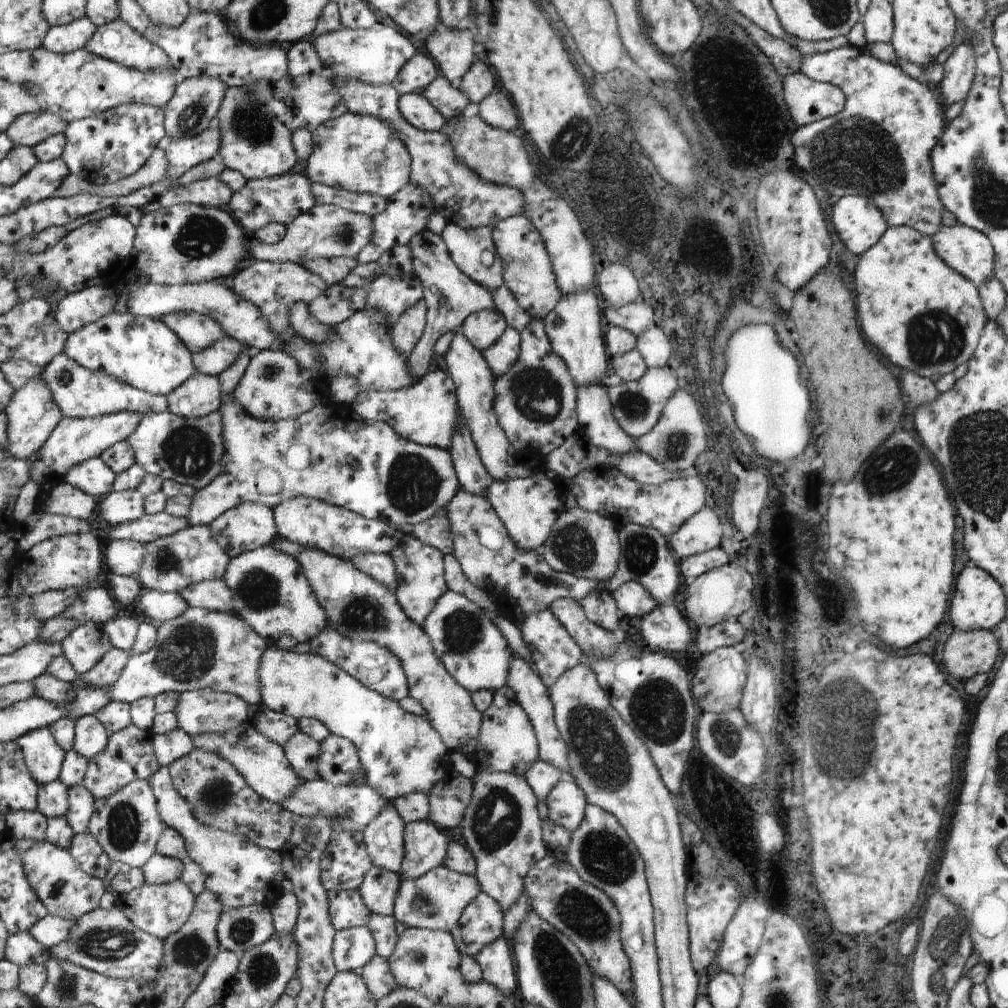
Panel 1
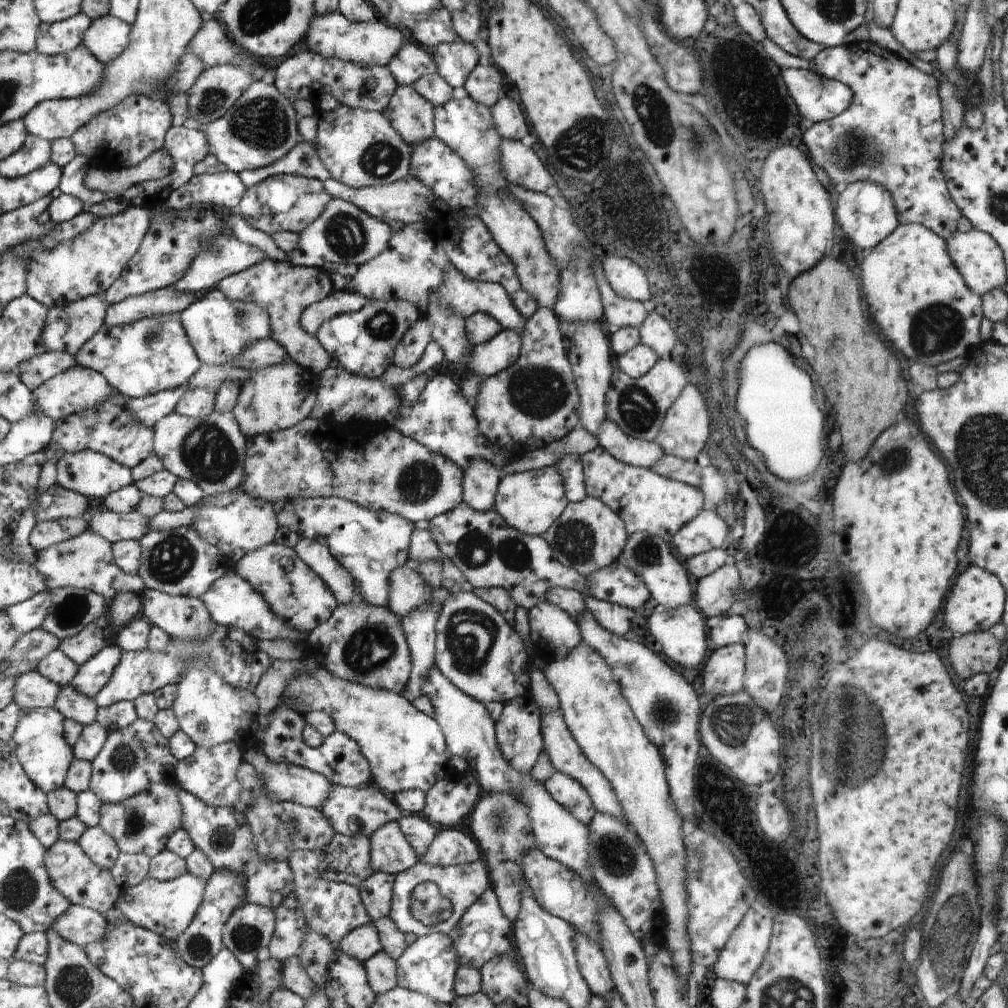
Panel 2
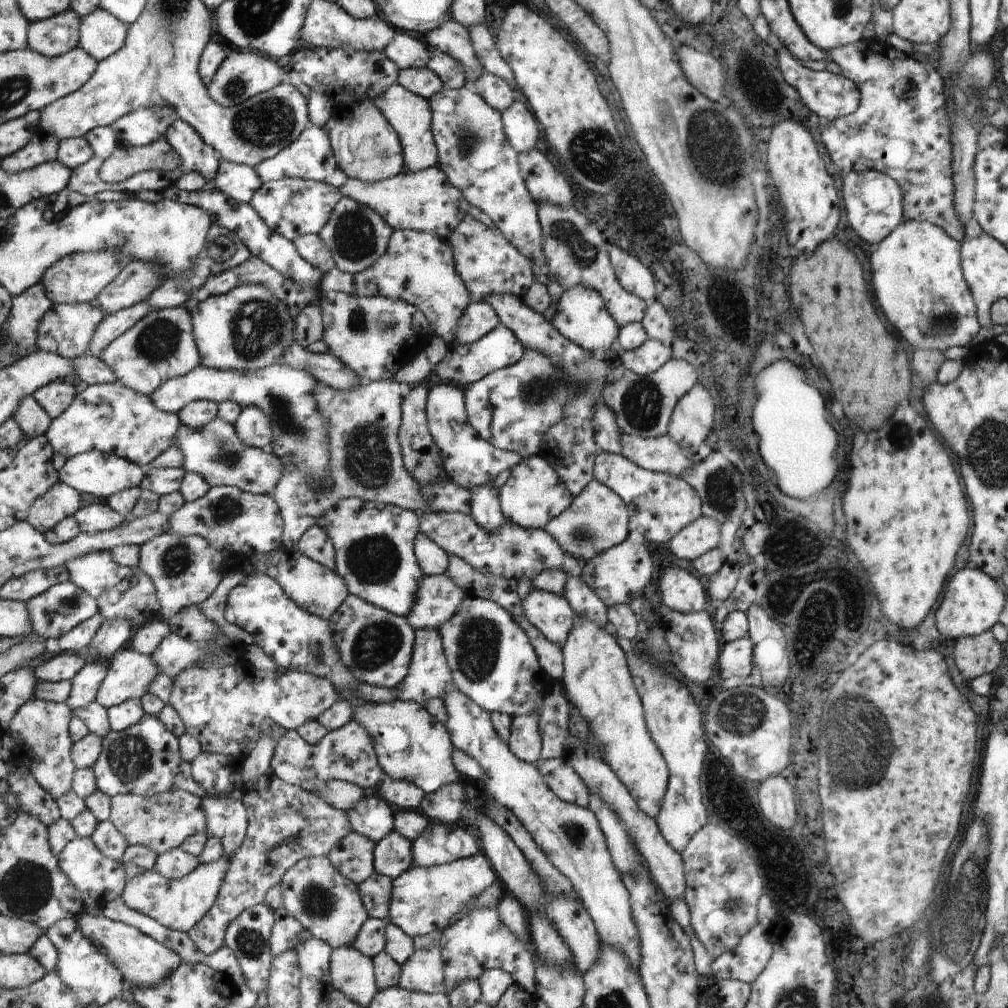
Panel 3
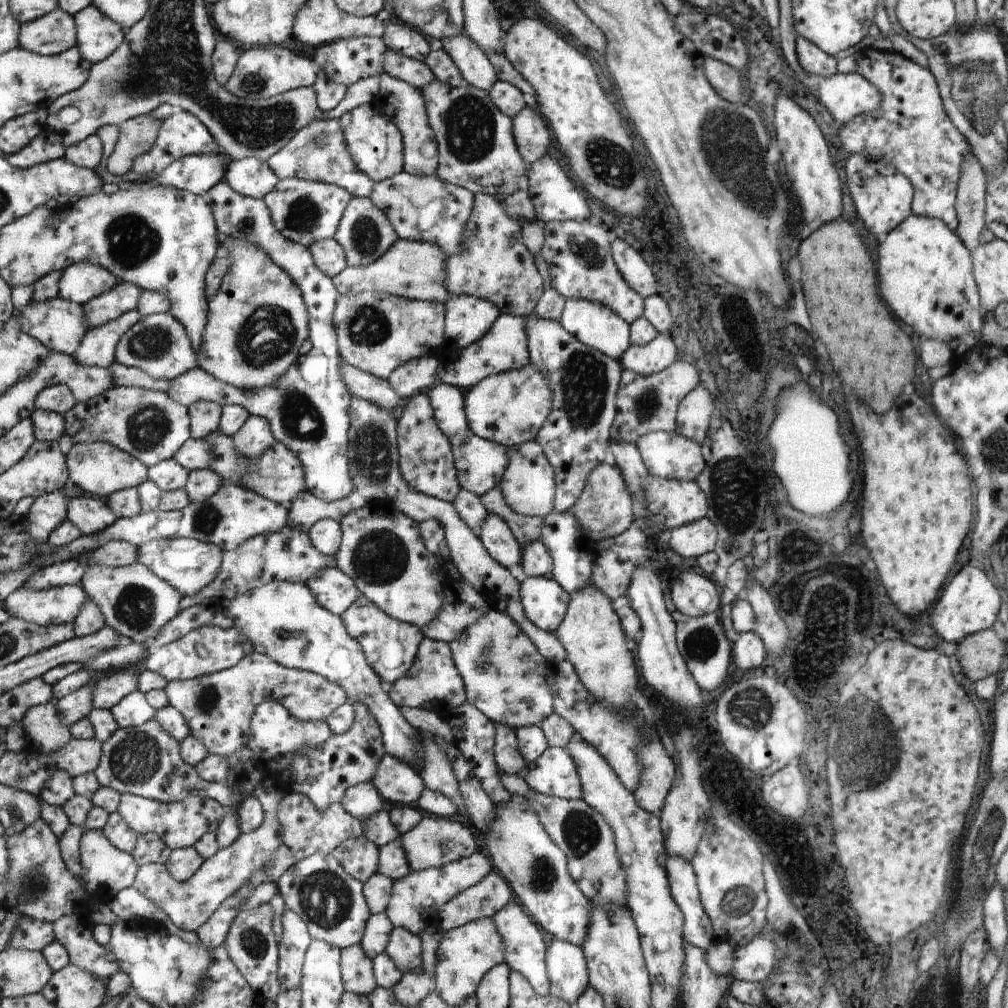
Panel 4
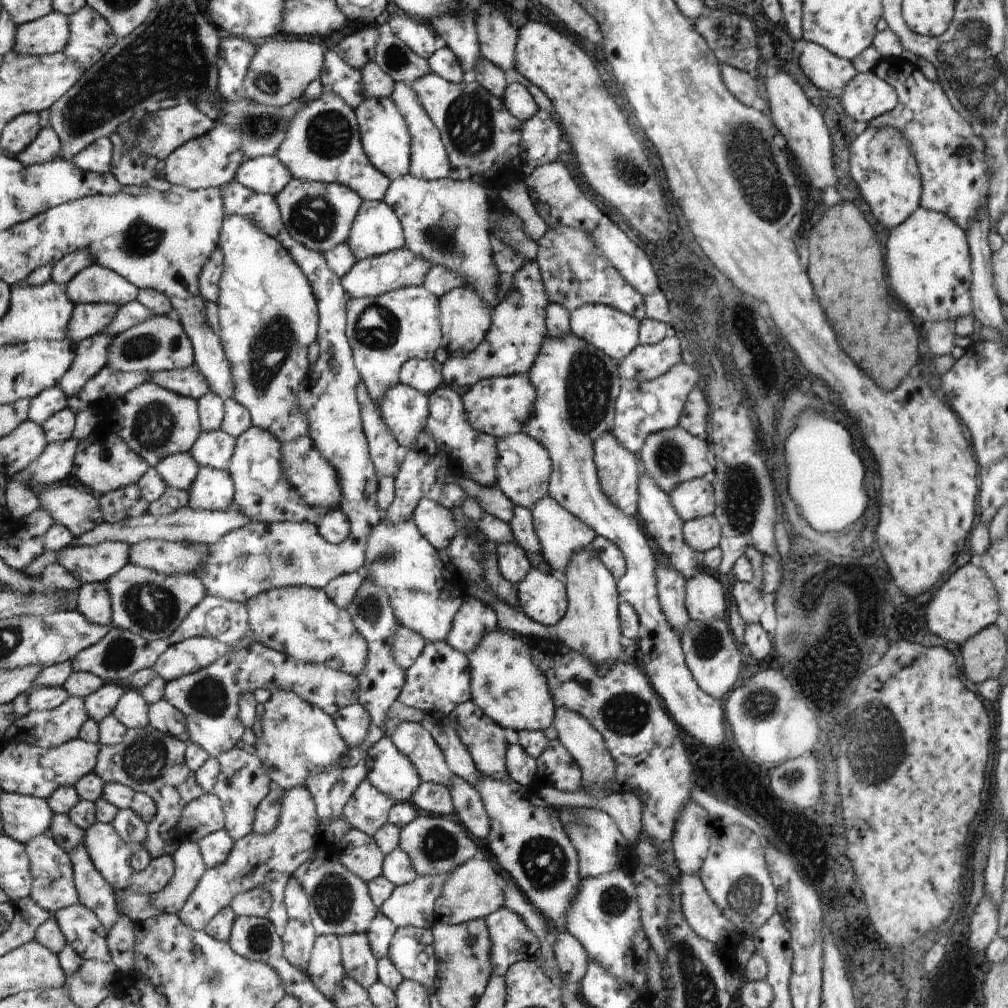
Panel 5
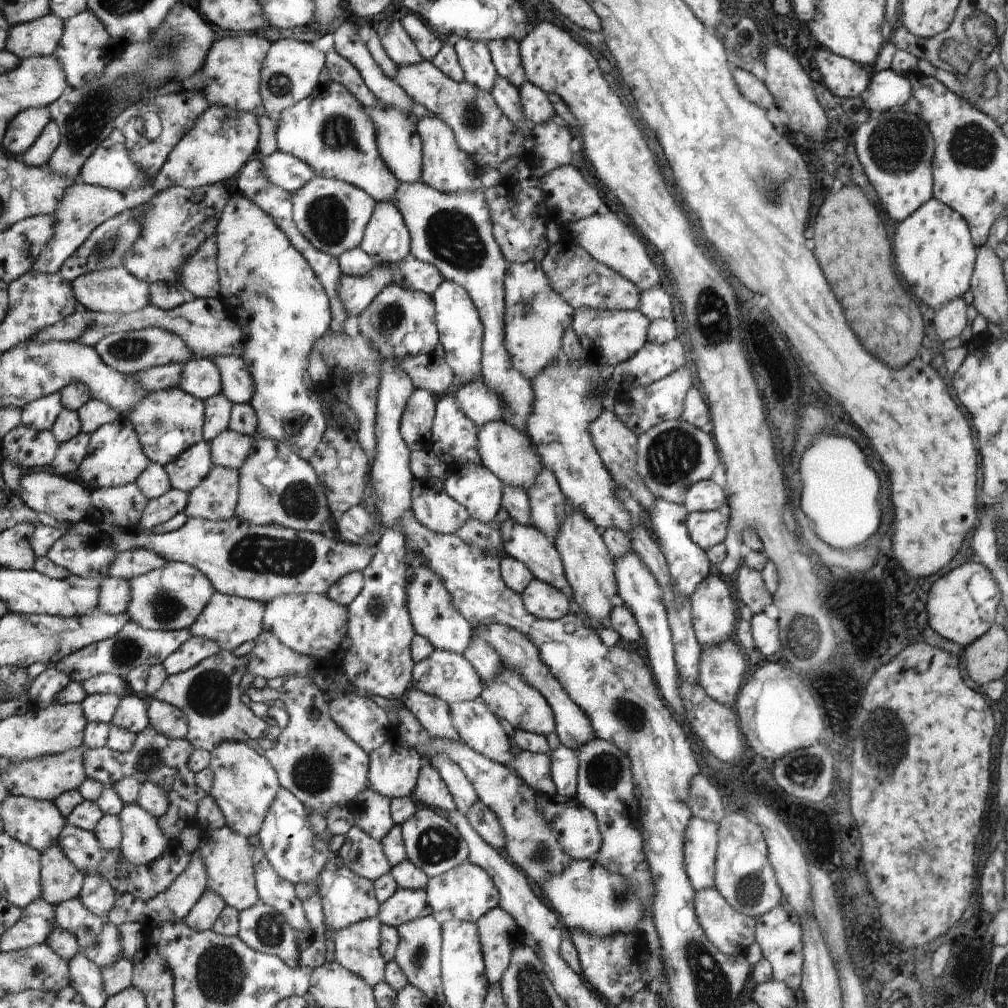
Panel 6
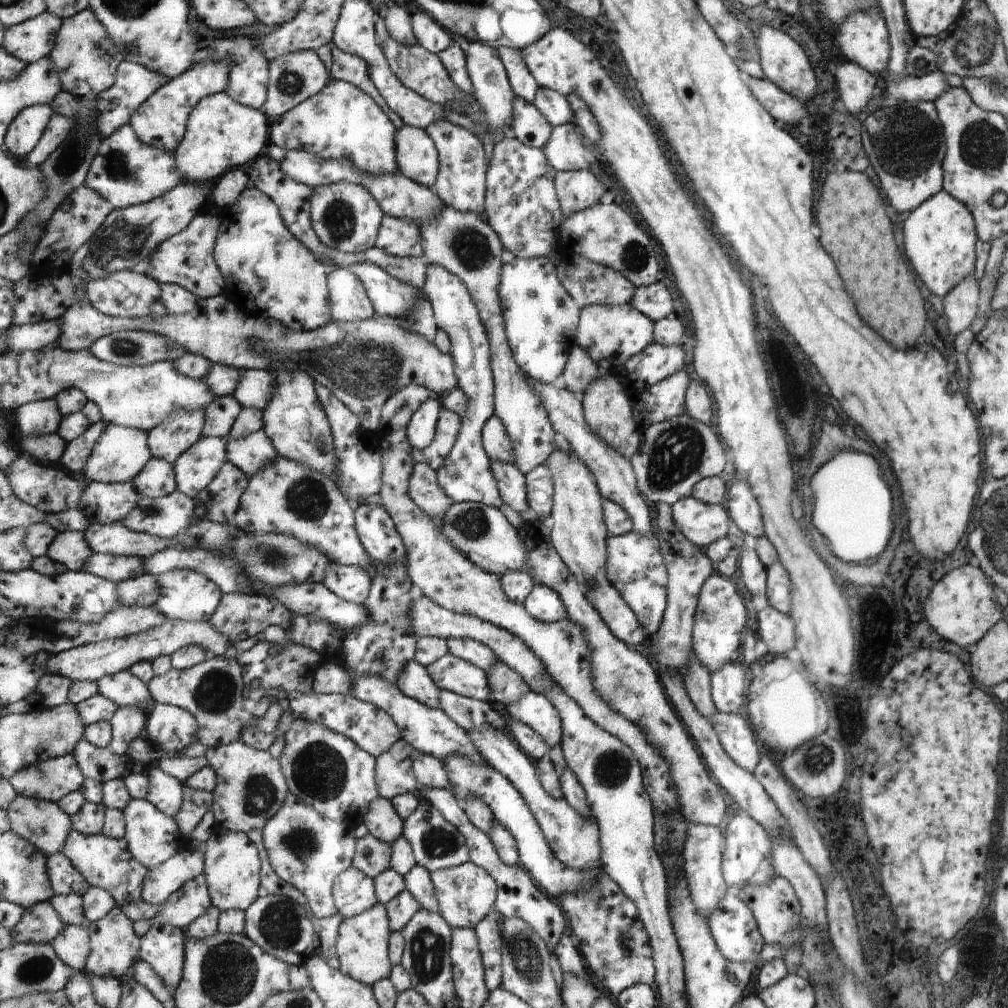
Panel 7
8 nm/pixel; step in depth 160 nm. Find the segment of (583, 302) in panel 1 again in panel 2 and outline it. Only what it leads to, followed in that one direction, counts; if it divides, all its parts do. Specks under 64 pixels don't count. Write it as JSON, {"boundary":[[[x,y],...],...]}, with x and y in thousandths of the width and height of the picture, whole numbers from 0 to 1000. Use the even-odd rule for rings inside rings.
{"boundary":[[[594,318],[589,319],[559,319],[556,328],[561,339],[562,349],[567,361],[568,373],[576,396],[575,423],[579,424],[592,435],[592,427],[601,416],[600,397],[607,373],[607,357],[603,337],[597,328]]]}

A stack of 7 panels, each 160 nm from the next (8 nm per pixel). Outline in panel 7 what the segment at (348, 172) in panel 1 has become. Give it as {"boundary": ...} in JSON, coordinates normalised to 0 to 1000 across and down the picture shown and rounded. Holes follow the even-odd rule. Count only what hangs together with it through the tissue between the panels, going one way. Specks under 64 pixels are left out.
{"boundary":[[[401,124],[393,131],[393,161],[397,171],[430,188],[438,169],[434,143],[421,128]]]}

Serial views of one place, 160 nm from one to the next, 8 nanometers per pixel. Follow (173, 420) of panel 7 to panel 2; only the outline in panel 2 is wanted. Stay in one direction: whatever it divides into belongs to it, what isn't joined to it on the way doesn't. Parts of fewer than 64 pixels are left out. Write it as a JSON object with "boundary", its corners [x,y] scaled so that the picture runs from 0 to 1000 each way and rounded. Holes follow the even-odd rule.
{"boundary":[[[115,389],[98,406],[73,410],[67,416],[58,416],[52,438],[62,450],[89,445],[131,466],[152,450],[153,429],[155,425],[139,421],[128,409],[127,394]]]}

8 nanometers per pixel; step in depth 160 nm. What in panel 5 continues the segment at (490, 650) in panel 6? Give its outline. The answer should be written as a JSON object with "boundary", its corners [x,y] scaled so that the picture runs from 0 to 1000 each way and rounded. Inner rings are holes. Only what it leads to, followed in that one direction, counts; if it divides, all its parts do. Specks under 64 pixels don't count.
{"boundary":[[[461,592],[453,605],[441,637],[457,648],[465,648],[488,624],[494,623],[490,604],[476,594]]]}

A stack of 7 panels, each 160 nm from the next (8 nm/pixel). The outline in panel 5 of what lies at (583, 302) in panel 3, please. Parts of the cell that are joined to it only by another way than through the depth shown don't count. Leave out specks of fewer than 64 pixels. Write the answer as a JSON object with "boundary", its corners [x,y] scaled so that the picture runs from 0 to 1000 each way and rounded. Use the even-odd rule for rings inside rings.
{"boundary":[[[578,302],[569,309],[564,310],[566,315],[566,327],[572,334],[596,346],[609,357],[616,358],[622,351],[625,351],[634,341],[635,317],[631,314],[619,312],[603,303]]]}

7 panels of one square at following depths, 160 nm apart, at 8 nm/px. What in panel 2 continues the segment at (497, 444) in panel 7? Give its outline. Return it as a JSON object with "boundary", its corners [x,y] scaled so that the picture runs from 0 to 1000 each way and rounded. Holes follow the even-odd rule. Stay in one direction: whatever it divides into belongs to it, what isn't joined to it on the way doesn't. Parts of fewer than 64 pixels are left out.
{"boundary":[[[540,463],[527,467],[502,469],[493,484],[493,496],[489,505],[518,530],[538,533],[551,516],[559,509],[564,496],[559,486],[559,474],[551,463]]]}

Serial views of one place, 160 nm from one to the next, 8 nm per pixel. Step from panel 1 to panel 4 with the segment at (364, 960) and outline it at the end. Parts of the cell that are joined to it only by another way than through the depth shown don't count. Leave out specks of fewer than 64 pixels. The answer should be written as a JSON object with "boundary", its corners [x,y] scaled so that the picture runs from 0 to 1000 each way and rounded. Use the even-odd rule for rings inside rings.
{"boundary":[[[382,905],[367,908],[357,937],[368,951],[383,943],[390,920],[389,914]]]}

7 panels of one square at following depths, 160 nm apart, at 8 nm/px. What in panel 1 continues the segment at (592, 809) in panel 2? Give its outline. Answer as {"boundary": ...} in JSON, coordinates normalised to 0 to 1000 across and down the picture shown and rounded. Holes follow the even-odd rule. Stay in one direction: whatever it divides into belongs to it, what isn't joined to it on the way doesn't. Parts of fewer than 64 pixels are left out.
{"boundary":[[[560,771],[541,792],[544,801],[544,812],[551,818],[558,818],[566,826],[576,819],[580,812],[583,792],[579,784],[564,771]]]}

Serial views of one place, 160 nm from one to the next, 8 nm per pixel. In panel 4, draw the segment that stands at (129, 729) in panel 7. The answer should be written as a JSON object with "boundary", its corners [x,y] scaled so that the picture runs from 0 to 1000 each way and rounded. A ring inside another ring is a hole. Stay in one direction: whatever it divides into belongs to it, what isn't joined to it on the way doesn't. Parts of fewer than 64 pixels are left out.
{"boundary":[[[135,684],[108,705],[119,722],[127,722],[139,721],[149,713],[153,714],[155,704],[147,698],[144,688]]]}

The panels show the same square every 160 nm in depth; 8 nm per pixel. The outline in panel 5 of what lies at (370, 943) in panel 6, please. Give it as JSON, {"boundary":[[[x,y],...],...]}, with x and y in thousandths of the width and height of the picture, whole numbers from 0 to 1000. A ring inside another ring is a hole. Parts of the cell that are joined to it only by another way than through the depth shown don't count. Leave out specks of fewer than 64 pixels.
{"boundary":[[[349,926],[335,930],[338,938],[338,955],[342,966],[363,982],[376,972],[375,952],[371,948],[362,926]]]}

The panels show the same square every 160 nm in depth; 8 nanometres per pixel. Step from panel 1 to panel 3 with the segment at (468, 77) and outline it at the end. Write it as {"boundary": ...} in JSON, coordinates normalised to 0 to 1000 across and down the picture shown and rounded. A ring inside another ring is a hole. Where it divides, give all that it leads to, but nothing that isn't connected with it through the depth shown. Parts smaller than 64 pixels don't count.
{"boundary":[[[478,69],[471,79],[470,91],[474,92],[494,111],[502,110],[510,102],[508,87],[498,76]]]}

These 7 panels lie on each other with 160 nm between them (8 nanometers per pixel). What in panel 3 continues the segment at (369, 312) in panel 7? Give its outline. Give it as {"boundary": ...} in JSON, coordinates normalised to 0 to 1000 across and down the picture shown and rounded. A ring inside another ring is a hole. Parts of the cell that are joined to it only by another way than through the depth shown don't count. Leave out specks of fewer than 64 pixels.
{"boundary":[[[393,227],[383,250],[358,271],[340,271],[333,264],[321,272],[319,290],[343,291],[365,295],[385,295],[414,304],[427,317],[431,334],[437,334],[444,344],[450,341],[454,317],[468,301],[468,292],[452,267],[449,246],[443,236],[411,227]]]}

